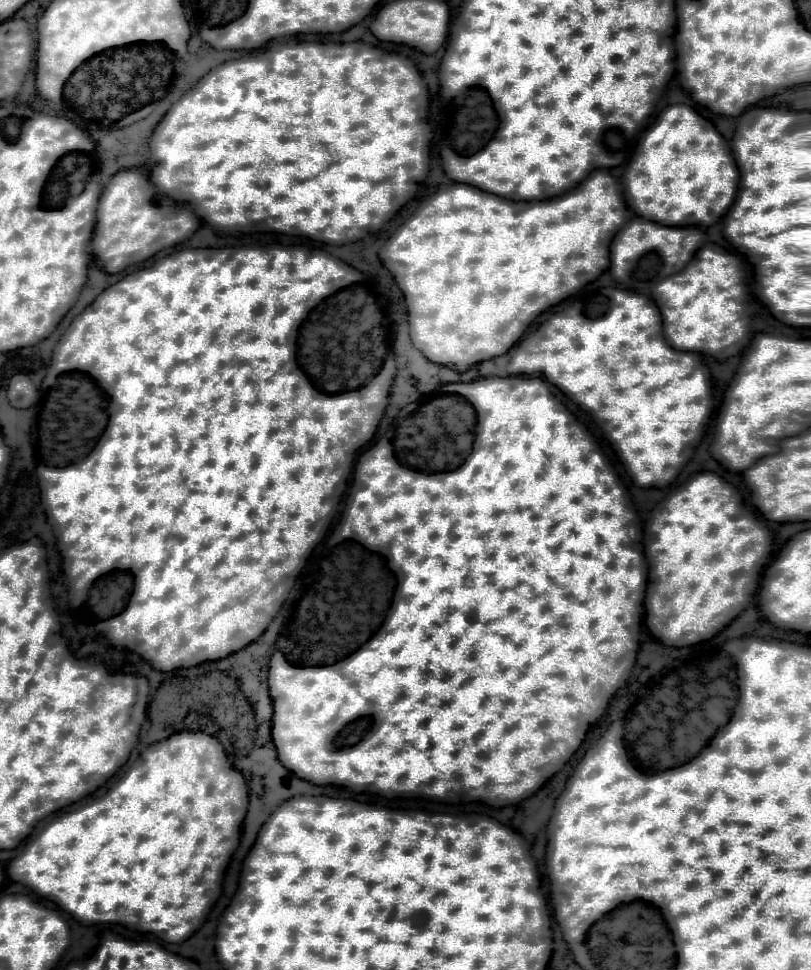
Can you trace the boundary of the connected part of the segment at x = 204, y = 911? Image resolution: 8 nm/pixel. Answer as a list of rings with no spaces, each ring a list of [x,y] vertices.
[[[203,731],[175,733],[169,739],[159,741],[155,745],[151,745],[149,749],[145,749],[141,753],[141,757],[137,759],[135,767],[109,793],[106,792],[102,796],[91,794],[53,814],[53,819],[47,823],[45,829],[37,837],[30,837],[21,844],[35,840],[31,845],[27,845],[23,855],[15,857],[9,863],[7,875],[9,875],[11,881],[21,883],[27,889],[37,891],[41,897],[53,901],[63,911],[69,911],[83,925],[119,923],[119,925],[125,925],[125,927],[141,929],[143,933],[151,933],[165,943],[181,943],[181,941],[189,939],[201,927],[201,923],[205,921],[205,917],[211,911],[211,905],[215,903],[217,895],[220,894],[223,871],[239,844],[241,821],[247,813],[248,797],[249,790],[245,785],[243,775],[227,765],[227,755],[225,755],[225,751],[223,751],[223,747],[217,739],[205,735]]]

